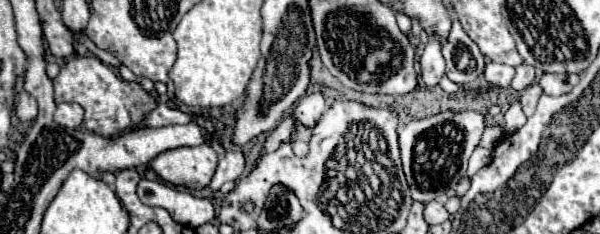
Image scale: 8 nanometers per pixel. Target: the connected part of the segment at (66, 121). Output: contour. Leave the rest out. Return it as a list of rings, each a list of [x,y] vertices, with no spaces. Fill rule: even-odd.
[[[57,104],[55,122],[63,128],[79,128],[83,122],[83,108],[79,104]]]

